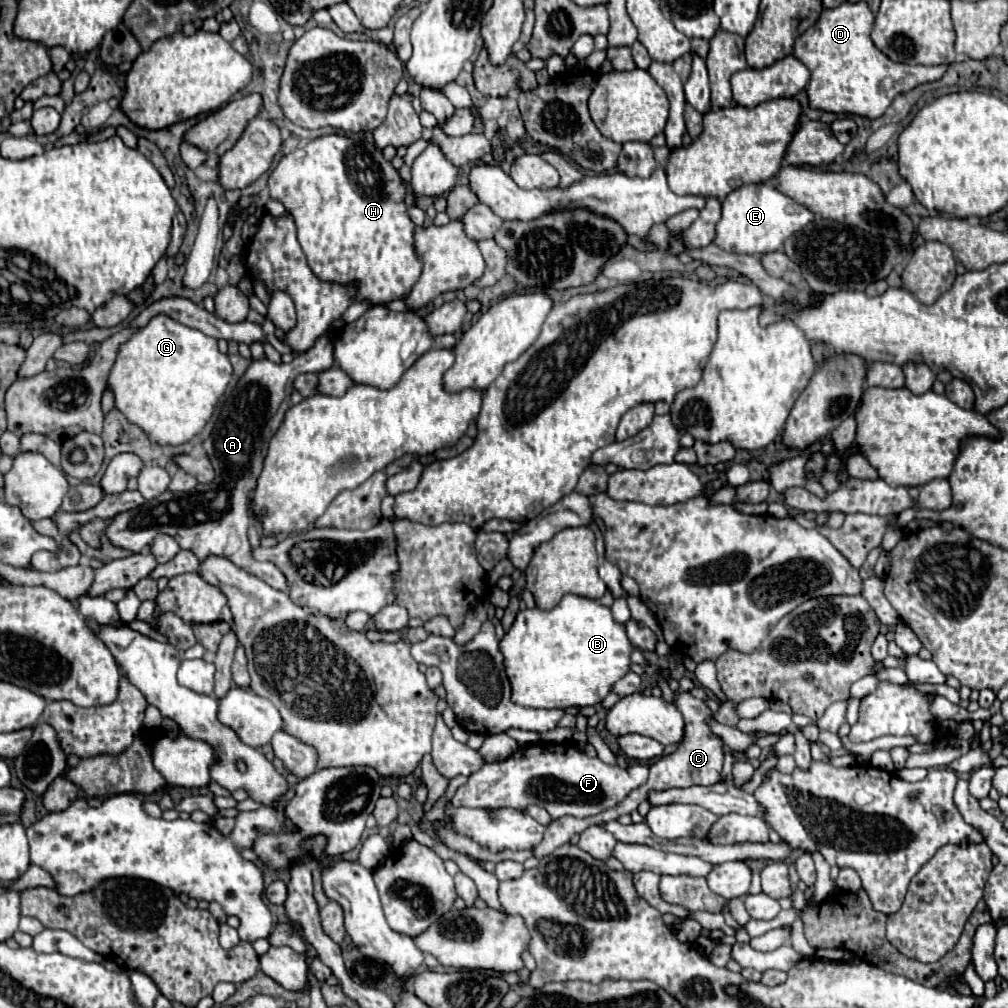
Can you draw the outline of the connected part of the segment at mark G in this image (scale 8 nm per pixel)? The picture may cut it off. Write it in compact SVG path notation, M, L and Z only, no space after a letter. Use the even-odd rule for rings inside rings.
M158 314L120 346L108 384L116 394L116 408L144 428L150 440L184 444L202 432L230 378L232 364L228 354L218 350L216 338Z

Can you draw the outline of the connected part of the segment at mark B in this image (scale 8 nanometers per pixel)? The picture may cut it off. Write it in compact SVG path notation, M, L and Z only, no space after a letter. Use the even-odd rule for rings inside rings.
M566 594L552 610L522 610L500 640L500 650L506 658L506 674L512 682L512 702L524 708L582 708L600 704L612 686L630 672L630 654L634 646L626 634L626 626L614 620L610 608L592 598Z

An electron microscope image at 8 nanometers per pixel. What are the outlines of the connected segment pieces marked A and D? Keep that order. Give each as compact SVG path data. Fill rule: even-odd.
M320 336L310 350L298 354L290 364L274 364L266 358L250 362L232 396L222 406L214 432L204 442L204 450L214 466L214 482L198 484L184 494L164 492L160 498L154 498L136 510L118 514L104 534L112 540L114 546L126 548L130 552L140 552L144 546L150 546L158 534L168 534L180 544L182 550L190 550L198 560L204 560L212 554L224 556L272 588L284 592L284 574L280 574L272 562L258 562L252 556L252 546L246 536L250 526L248 496L256 488L256 478L262 470L270 438L276 434L286 410L290 408L292 382L298 374L318 374L332 366L334 344L328 336Z
M842 2L838 8L822 10L818 22L796 40L794 56L800 58L812 74L806 88L812 108L880 118L898 94L942 78L946 66L908 66L892 62L874 46L870 38L872 24L874 14L866 2Z

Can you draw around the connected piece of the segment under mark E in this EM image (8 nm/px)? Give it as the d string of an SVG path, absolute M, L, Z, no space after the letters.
M744 184L730 192L722 202L722 218L716 224L714 244L722 250L736 254L754 254L762 256L774 250L780 250L786 238L804 228L814 220L814 214L792 198L784 196L780 190L770 188L768 184Z

